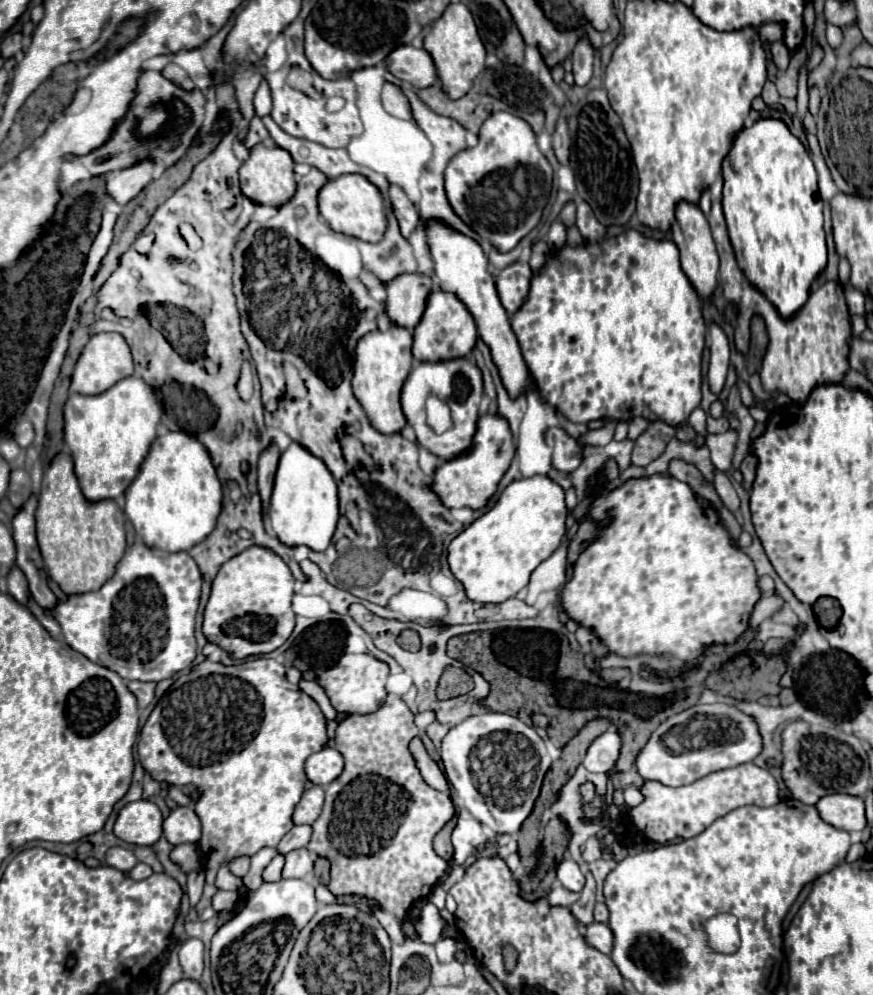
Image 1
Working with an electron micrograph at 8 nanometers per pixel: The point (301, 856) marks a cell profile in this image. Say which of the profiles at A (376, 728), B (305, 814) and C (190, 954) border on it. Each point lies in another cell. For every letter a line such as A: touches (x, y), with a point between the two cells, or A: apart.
A: touches (310, 852)
B: apart
C: apart

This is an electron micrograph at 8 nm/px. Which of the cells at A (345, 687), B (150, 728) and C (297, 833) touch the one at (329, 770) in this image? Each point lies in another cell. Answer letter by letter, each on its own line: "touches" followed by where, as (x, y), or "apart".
A: apart
B: touches (305, 761)
C: apart

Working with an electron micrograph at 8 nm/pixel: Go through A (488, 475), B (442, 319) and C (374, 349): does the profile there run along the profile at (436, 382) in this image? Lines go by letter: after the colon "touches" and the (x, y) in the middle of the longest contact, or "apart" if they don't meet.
A: touches (470, 442)
B: touches (443, 360)
C: touches (400, 394)

